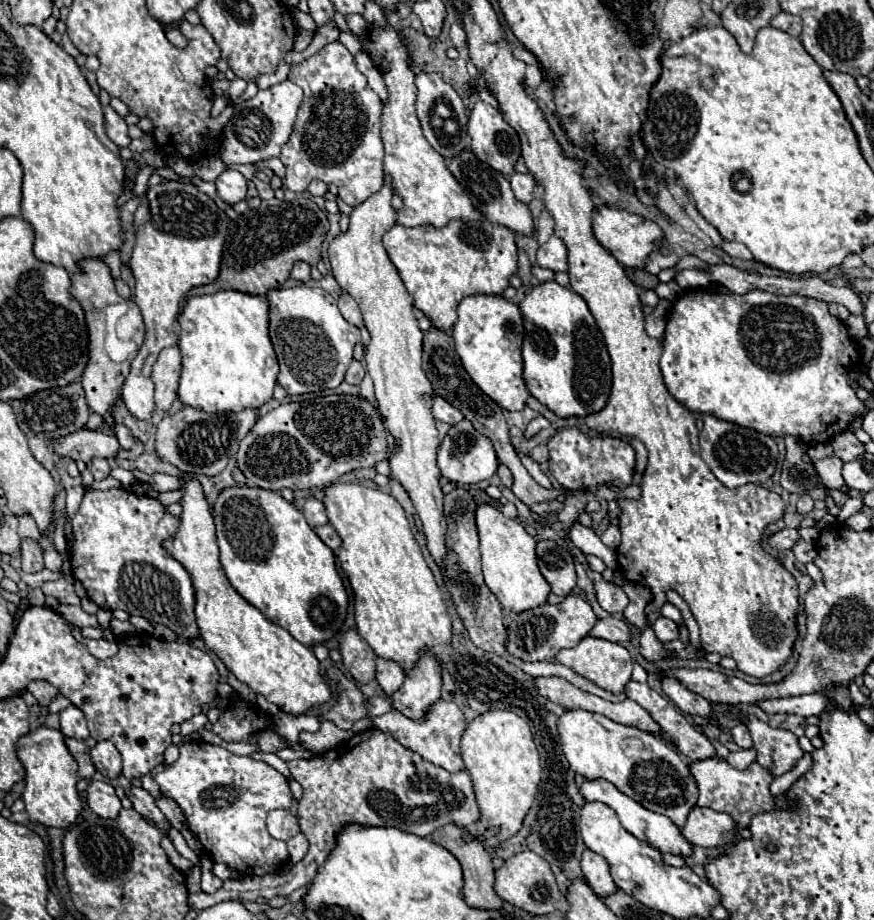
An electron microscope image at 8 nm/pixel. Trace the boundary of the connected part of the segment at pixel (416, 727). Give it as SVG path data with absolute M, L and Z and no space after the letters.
M437 701L435 705L431 705L431 709L427 711L425 715L425 721L423 723L417 723L405 715L401 715L399 711L389 711L387 715L381 715L373 721L373 725L385 733L391 733L403 747L409 747L411 751L419 753L425 761L431 761L433 765L437 767L443 767L451 773L457 773L457 771L463 771L465 769L465 763L463 763L463 757L461 757L461 749L459 749L459 741L461 741L461 735L467 727L467 721L461 713L461 709L451 703L451 701Z

